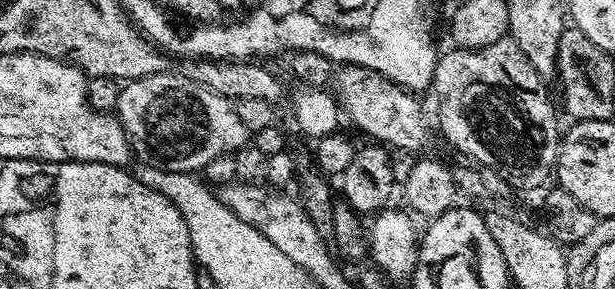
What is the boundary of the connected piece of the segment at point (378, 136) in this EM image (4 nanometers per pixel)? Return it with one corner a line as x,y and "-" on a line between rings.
364,67
343,69
336,74
337,101
344,114
363,131
370,140
378,144
403,151
421,151
431,141
429,121
418,99
412,92
406,91
375,71

